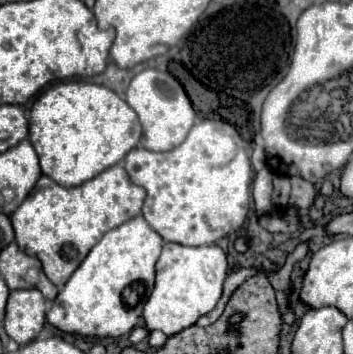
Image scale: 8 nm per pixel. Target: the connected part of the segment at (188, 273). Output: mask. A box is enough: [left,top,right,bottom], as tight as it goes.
[144,242,228,336]

